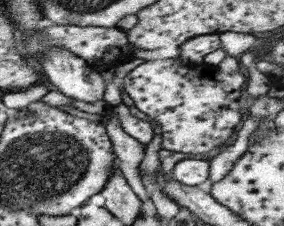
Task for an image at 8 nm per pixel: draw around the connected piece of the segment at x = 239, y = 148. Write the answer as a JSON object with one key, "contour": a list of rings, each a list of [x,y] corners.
{"contour":[[[249,115],[244,121],[241,131],[235,132],[234,140],[225,144],[221,149],[211,155],[208,162],[210,163],[209,177],[199,186],[199,189],[210,193],[210,187],[223,179],[227,173],[233,169],[235,161],[243,157],[248,149],[249,137],[255,133],[258,119]]]}

